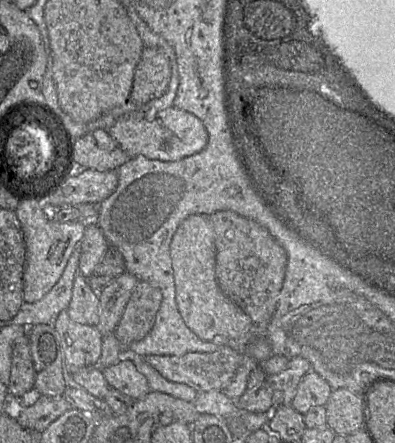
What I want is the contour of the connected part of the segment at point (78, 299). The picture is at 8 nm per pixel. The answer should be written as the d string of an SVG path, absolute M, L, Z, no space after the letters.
M79 270L76 272L72 297L67 307L71 320L96 327L99 322L99 296Z

